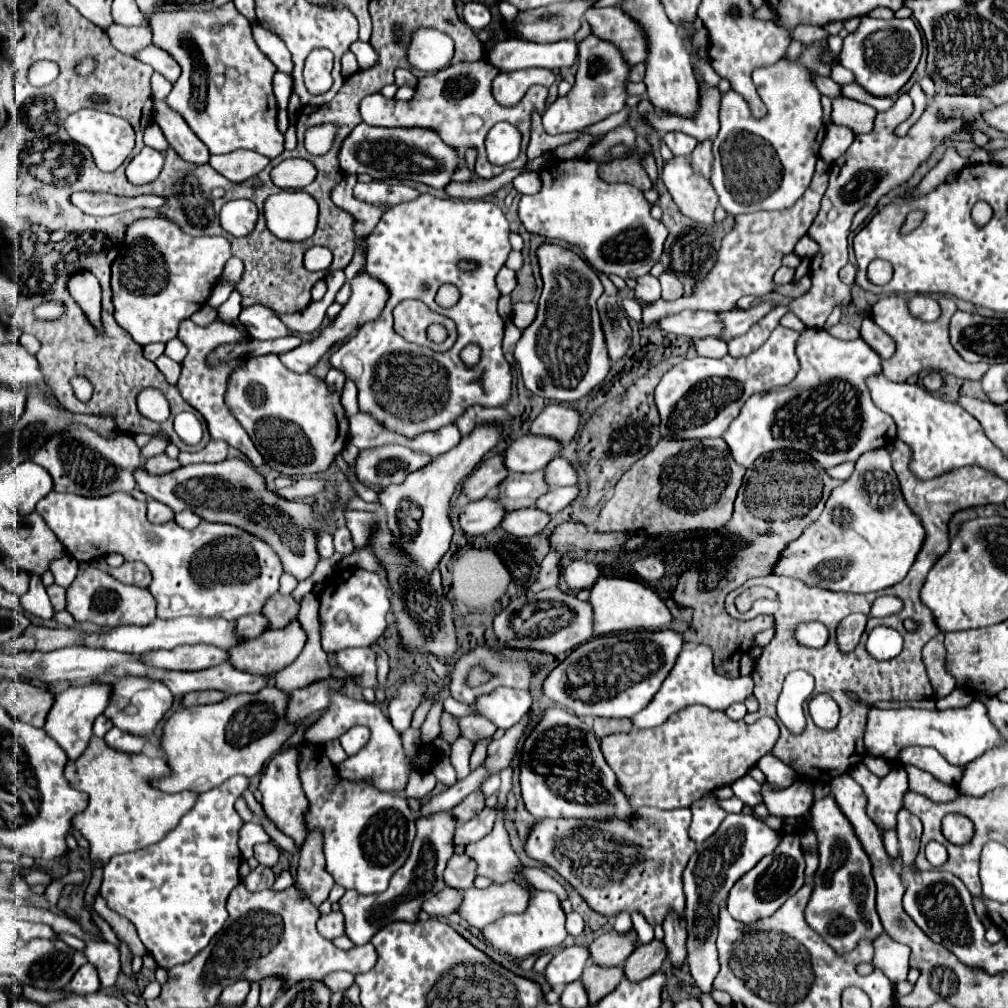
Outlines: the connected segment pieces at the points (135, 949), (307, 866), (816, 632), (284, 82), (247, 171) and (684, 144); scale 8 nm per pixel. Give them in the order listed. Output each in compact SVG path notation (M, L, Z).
M96 895L94 909L96 909L96 913L100 913L100 915L110 923L110 927L114 929L114 933L120 937L120 941L124 941L124 943L128 945L128 949L130 949L134 955L140 955L140 957L142 957L142 955L146 953L144 947L142 947L142 941L138 939L138 933L136 933L134 925L132 925L130 921L126 921L124 917L116 915L114 911L110 911L108 905L106 905L106 901L104 901L100 895Z
M308 833L300 851L300 863L294 881L294 887L316 907L320 907L320 903L328 899L328 893L334 887L334 879L324 867L324 853L320 843L320 833Z
M808 621L794 629L794 637L796 637L798 645L810 647L810 649L820 649L828 643L828 629L824 625L820 625L820 621Z
M276 71L276 75L274 75L274 95L276 95L278 107L280 107L280 129L286 131L284 113L288 109L288 101L290 101L290 95L292 95L292 77L288 73Z
M236 149L228 155L210 157L210 165L216 167L220 173L224 173L224 177L228 177L234 183L242 183L258 175L268 163L270 163L268 157L258 155L256 151L248 151L248 149Z
M684 137L684 139L664 139L668 149L678 155L678 157L690 157L690 137Z

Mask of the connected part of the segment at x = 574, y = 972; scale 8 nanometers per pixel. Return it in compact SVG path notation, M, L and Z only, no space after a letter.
M580 945L564 947L554 955L550 965L546 967L546 979L550 981L552 987L564 987L570 981L576 981L582 977L582 971L588 959L590 959L590 953L586 947L580 947Z

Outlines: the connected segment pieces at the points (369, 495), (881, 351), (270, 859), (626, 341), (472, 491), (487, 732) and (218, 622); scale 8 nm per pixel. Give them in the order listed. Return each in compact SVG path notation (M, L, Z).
M352 477L352 481L354 481L354 485L356 485L356 493L358 493L366 503L380 503L378 497L376 497L376 491L372 491L372 489L368 489L368 487L364 487L364 485L360 485L356 477Z
M866 317L866 319L862 321L860 337L862 337L882 359L888 359L888 357L894 353L892 337L888 337L888 333L884 333L870 317Z
M260 843L254 847L254 857L258 859L260 865L268 865L268 867L276 865L278 855L280 853L278 853L278 847L274 843Z
M600 275L604 285L604 295L598 299L602 329L608 343L608 355L612 361L624 357L630 345L630 325L622 307L618 307L618 289L606 275Z
M492 455L480 463L478 469L472 471L472 475L464 481L462 491L468 495L468 499L484 499L490 495L492 489L500 485L508 477L508 469L504 465L504 455Z
M472 713L460 719L460 735L470 739L470 741L478 741L482 737L492 737L496 733L496 725L492 721L488 721L486 717Z
M178 617L178 619L156 619L146 627L136 627L136 625L120 625L116 629L112 629L106 635L96 635L90 633L86 637L86 645L94 647L94 649L112 649L112 651L122 651L122 653L132 653L132 655L140 655L140 653L148 653L152 649L174 649L178 645L196 645L196 643L210 643L216 645L224 651L236 647L238 643L242 643L244 639L236 635L236 623L234 621L226 621L220 617L214 619L204 619L204 617Z

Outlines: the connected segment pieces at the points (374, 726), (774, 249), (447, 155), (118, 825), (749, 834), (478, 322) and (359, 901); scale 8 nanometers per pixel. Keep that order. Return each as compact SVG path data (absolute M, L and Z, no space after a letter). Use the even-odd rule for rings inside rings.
M336 693L332 697L328 711L314 725L310 725L308 731L305 731L305 741L316 745L324 745L328 741L338 739L342 733L346 733L354 725L368 727L370 729L370 739L360 749L360 753L356 753L354 757L348 757L344 763L338 765L340 775L346 777L346 779L372 779L374 787L384 789L384 791L400 793L400 791L406 789L408 779L410 779L410 775L414 771L416 773L430 773L434 763L436 763L436 759L438 759L438 753L432 751L426 745L420 745L416 749L414 757L406 757L400 735L394 731L394 727L390 725L388 717L382 713L382 709L376 703L356 701L356 699L350 699L350 697L340 695L340 693Z
M818 159L810 187L792 207L782 209L782 211L758 211L758 213L734 217L734 229L726 233L726 237L722 239L722 249L720 249L716 267L700 285L696 285L696 293L690 297L682 297L678 301L660 299L652 305L644 305L642 323L652 325L660 321L660 317L668 313L678 313L684 309L704 309L704 311L716 311L716 313L728 311L728 309L734 309L738 299L744 295L754 295L756 299L764 299L770 293L780 293L794 299L803 295L811 288L809 275L796 283L778 285L774 281L774 273L780 269L782 257L792 253L798 239L808 233L812 221L816 219L820 211L820 201L826 187L828 187L828 163L824 159Z
M360 123L342 143L340 167L344 173L368 173L376 181L418 181L444 189L460 167L460 153L440 141L434 129L386 129Z
M92 737L88 749L74 763L68 761L64 769L66 781L84 793L88 793L88 807L72 819L72 825L90 843L92 869L102 867L110 857L118 853L138 851L160 841L168 829L178 825L178 819L188 813L198 793L180 791L164 793L152 785L152 781L168 777L172 771L162 757L148 757L144 753L126 755L110 749L102 739Z
M728 815L720 829L690 857L690 863L682 875L684 893L686 893L686 929L688 929L688 965L690 973L696 979L700 991L714 991L712 981L718 975L718 953L716 953L716 921L718 905L726 901L732 885L748 873L764 855L772 853L780 843L776 835L764 821L754 815Z
M424 193L382 215L366 239L366 271L386 285L386 307L378 319L364 323L356 337L350 337L330 357L332 367L344 371L356 383L360 413L368 413L388 431L416 437L456 423L472 405L504 407L510 401L512 373L502 353L504 321L496 311L500 291L494 281L510 253L508 233L504 213L494 203L482 199L452 201ZM460 259L476 261L478 269L462 273L458 269ZM442 283L454 283L460 291L460 301L450 309L434 303L434 295ZM404 299L418 299L432 311L448 315L458 329L454 347L436 353L402 339L392 327L392 309ZM470 343L482 349L480 361L472 367L460 359L460 351Z
M432 813L432 817L418 817L416 821L416 839L412 843L412 853L408 861L392 875L392 881L384 893L368 895L346 891L340 899L340 911L344 915L344 927L346 935L354 945L366 945L384 925L394 921L408 921L416 923L418 913L422 911L422 903L430 899L434 893L444 889L442 871L446 867L446 861L452 857L454 847L452 845L452 833L456 831L456 817L452 813Z

